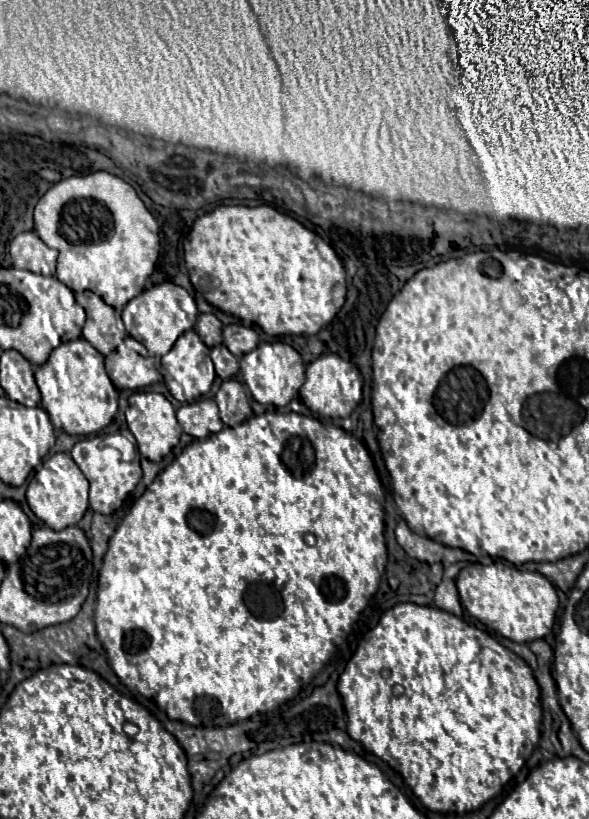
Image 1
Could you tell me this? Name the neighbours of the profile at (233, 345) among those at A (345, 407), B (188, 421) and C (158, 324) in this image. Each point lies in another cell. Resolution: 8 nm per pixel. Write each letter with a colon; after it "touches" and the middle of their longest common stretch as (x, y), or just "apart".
A: apart
B: apart
C: apart

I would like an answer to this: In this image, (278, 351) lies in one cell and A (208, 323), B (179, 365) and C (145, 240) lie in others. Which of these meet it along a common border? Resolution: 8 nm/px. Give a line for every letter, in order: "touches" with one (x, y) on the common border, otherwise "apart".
A: apart
B: apart
C: apart

